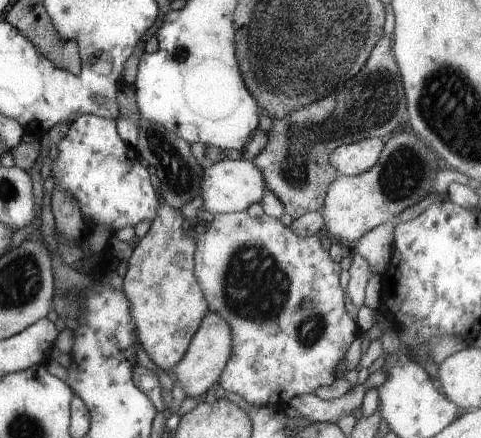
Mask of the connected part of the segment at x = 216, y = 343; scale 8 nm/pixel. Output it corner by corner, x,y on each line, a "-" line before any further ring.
208,312
189,341
182,360
172,369
172,379
181,385
186,396
201,397
210,393
231,354
231,333
228,322
217,313

